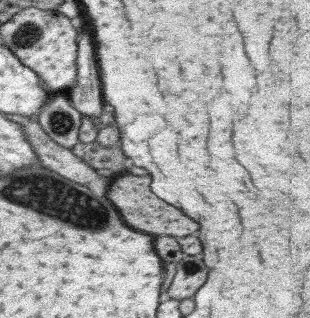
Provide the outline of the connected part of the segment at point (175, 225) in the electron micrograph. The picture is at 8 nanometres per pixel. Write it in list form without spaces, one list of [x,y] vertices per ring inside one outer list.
[[[131,173],[125,174],[116,179],[114,183],[108,185],[108,197],[110,201],[120,209],[122,217],[126,223],[138,231],[154,233],[154,235],[172,235],[172,237],[186,237],[198,229],[198,223],[186,217],[180,209],[160,201],[152,191],[150,191],[150,175],[136,176]]]

